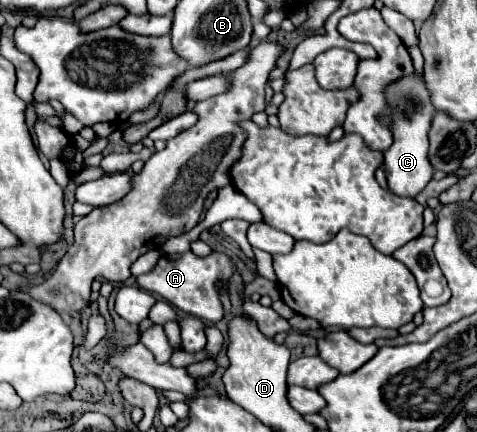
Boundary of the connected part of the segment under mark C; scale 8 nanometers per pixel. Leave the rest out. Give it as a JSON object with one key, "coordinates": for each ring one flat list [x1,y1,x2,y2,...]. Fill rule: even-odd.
{"coordinates":[[410,74,386,90,388,102,392,106,392,132,394,144,388,152,384,152,384,168,388,190,402,198,416,198,424,186,432,180,434,168,428,162,428,128,434,116,434,108,430,104,428,92,424,90,422,76]]}

